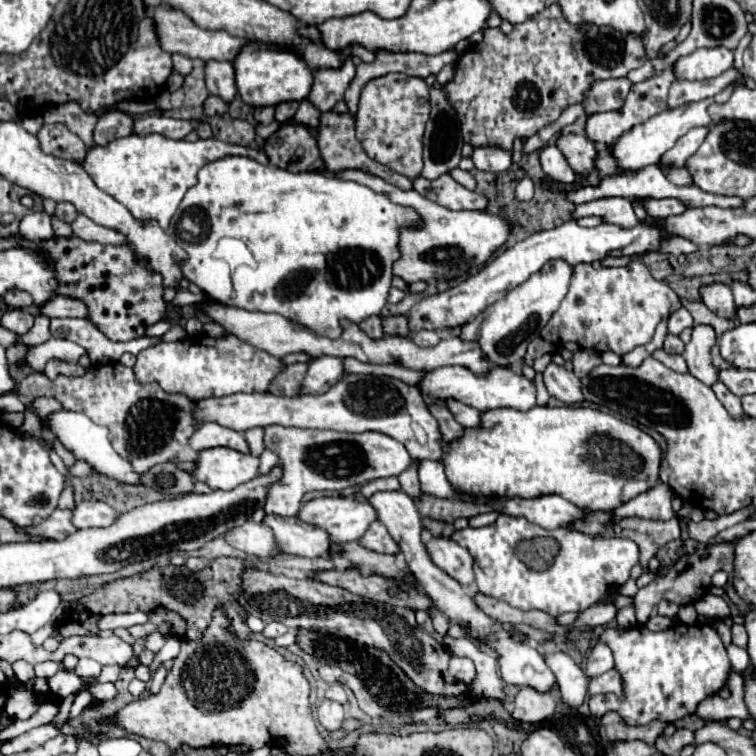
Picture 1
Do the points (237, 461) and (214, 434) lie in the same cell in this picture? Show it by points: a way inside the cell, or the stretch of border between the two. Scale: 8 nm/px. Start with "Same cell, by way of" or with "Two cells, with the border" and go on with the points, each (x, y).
Two cells, with the border (196, 455), (198, 453), (201, 453), (203, 450), (210, 450), (211, 448), (218, 447), (227, 447), (232, 448), (237, 452), (250, 453)

